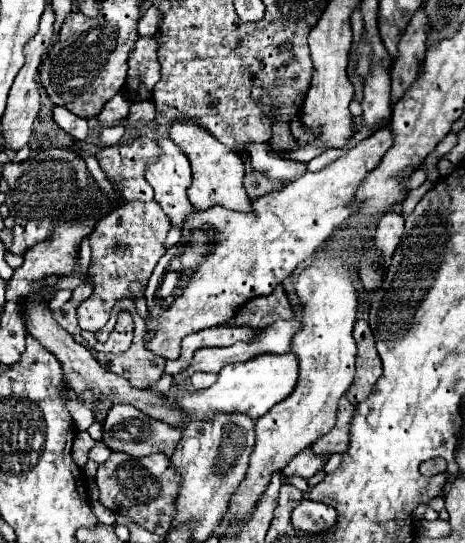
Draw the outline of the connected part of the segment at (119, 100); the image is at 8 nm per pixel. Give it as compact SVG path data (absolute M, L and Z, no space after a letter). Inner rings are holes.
M120 90L116 96L112 96L112 98L104 104L102 112L98 114L98 120L100 120L100 124L102 124L102 126L110 126L112 122L126 118L128 108L130 108L128 94L126 94L124 90Z

